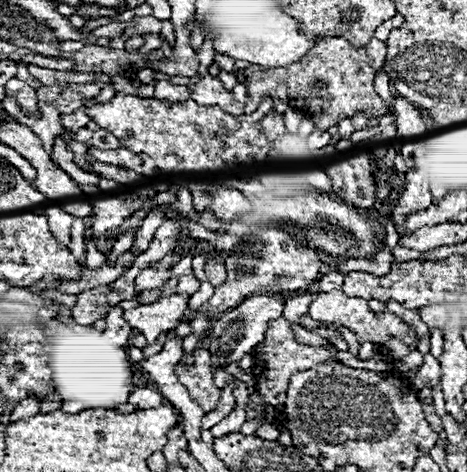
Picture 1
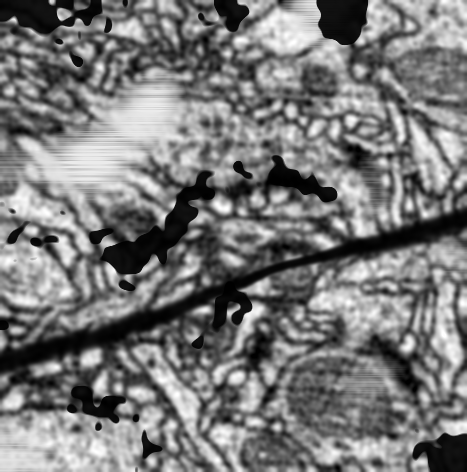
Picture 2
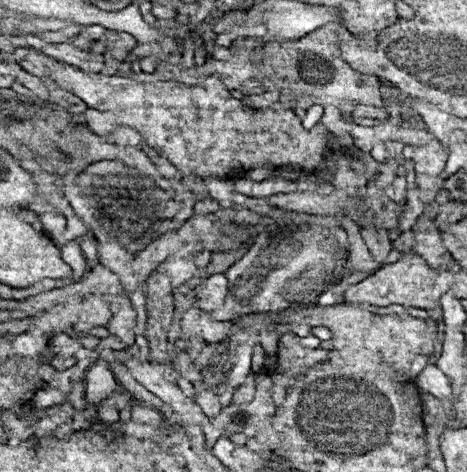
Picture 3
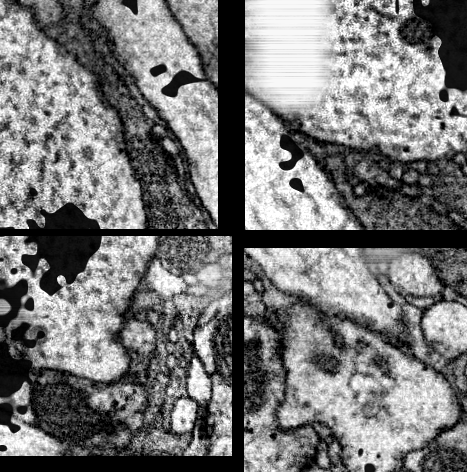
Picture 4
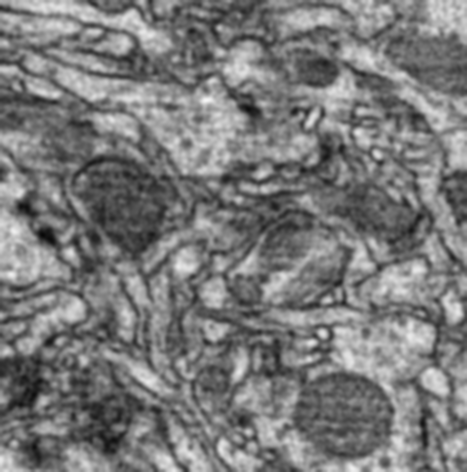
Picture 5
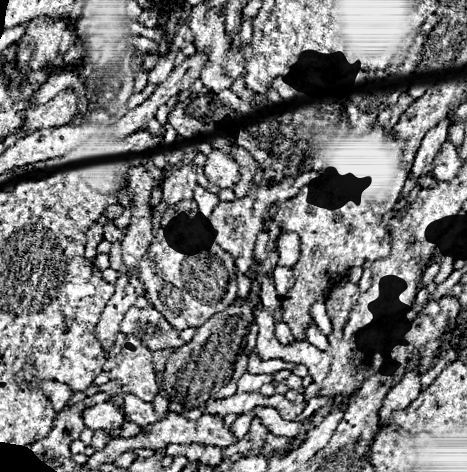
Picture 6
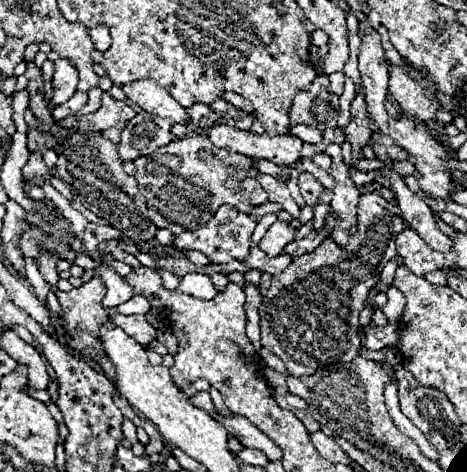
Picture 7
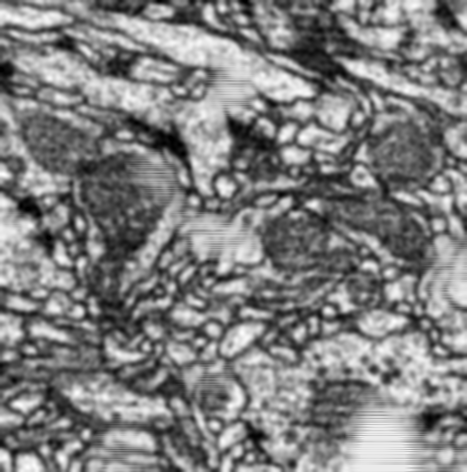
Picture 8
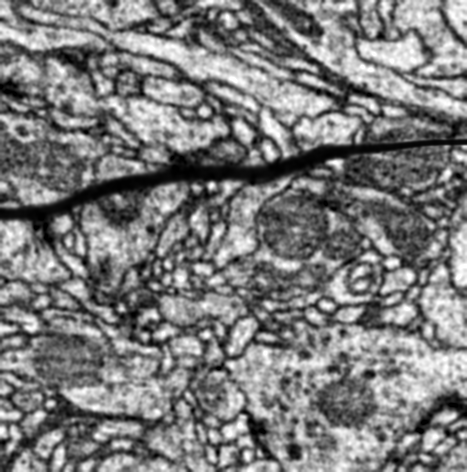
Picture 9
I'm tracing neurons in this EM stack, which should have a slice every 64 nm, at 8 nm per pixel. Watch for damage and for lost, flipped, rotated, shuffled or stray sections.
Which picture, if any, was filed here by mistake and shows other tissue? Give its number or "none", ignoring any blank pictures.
4

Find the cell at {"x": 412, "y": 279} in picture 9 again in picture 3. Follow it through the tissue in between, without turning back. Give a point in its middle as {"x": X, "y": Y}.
{"x": 411, "y": 283}

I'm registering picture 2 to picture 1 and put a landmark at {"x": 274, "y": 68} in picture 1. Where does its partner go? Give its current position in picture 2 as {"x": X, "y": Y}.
{"x": 274, "y": 61}

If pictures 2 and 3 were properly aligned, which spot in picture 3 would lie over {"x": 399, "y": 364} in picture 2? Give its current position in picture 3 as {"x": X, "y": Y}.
{"x": 406, "y": 383}

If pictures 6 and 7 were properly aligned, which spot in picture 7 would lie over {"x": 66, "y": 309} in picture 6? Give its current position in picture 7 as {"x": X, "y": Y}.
{"x": 173, "y": 60}

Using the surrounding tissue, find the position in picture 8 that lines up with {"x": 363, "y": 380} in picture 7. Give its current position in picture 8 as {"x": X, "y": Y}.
{"x": 52, "y": 168}

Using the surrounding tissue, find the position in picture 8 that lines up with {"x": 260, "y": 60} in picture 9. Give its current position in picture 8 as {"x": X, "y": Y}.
{"x": 257, "y": 47}

